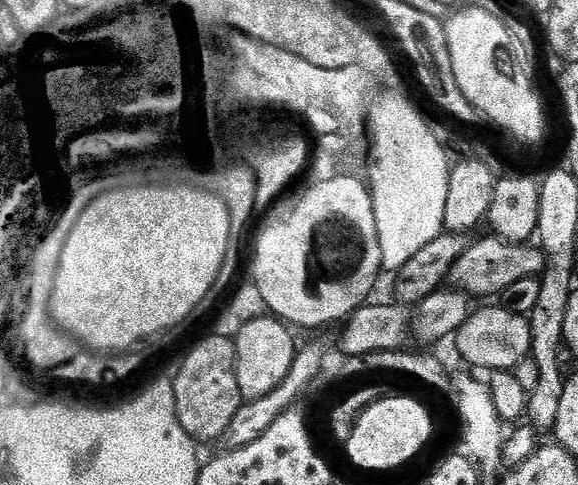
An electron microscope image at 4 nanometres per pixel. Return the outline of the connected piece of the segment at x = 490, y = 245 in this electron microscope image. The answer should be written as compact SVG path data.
M488 235L482 241L477 241L468 246L463 255L451 267L447 278L448 284L454 290L477 297L496 298L511 283L519 279L537 277L545 267L545 256L540 248L532 244L513 244L500 236Z

